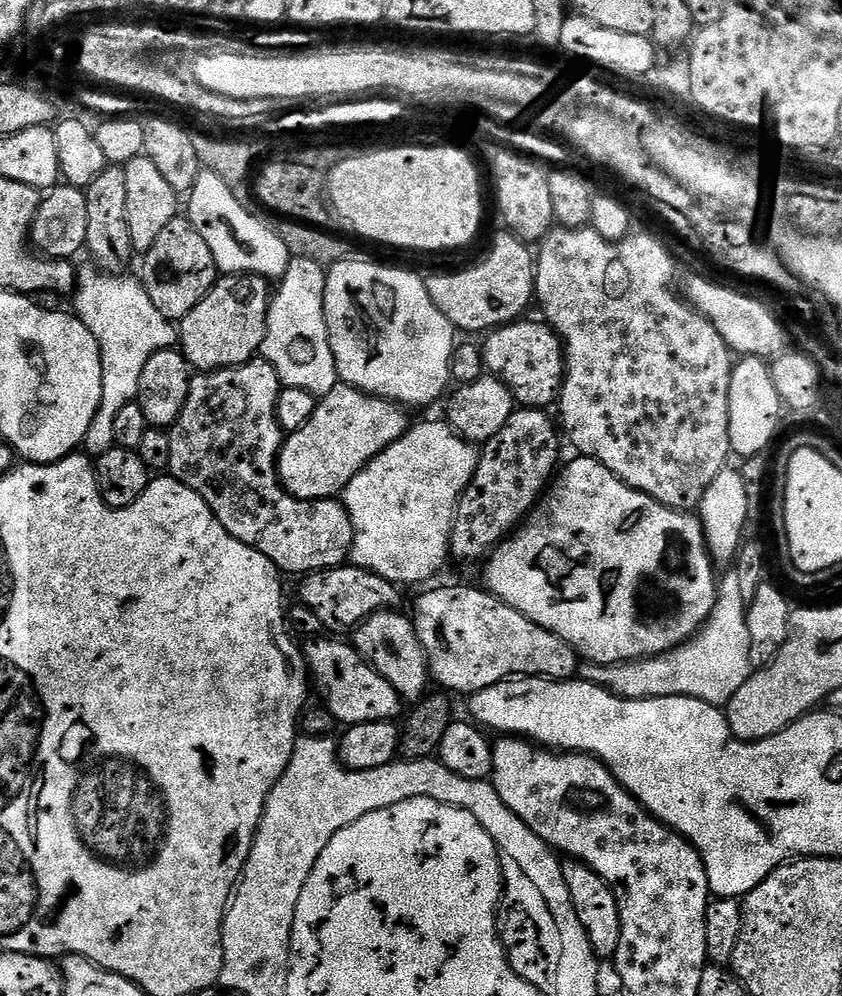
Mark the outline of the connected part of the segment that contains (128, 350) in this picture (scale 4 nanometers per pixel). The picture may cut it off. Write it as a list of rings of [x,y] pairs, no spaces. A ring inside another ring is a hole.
[[[81,267],[76,278],[74,314],[83,322],[86,330],[94,334],[102,358],[102,402],[98,406],[98,414],[94,414],[94,422],[90,422],[90,430],[82,445],[83,451],[89,457],[95,458],[106,454],[114,447],[114,418],[120,413],[122,406],[133,403],[139,397],[142,370],[146,370],[146,362],[150,362],[154,354],[177,343],[178,328],[173,321],[162,315],[158,306],[154,306],[154,302],[150,302],[150,294],[146,294],[144,285],[139,279],[132,277],[131,280],[131,275],[128,274],[109,276],[107,272],[99,271],[95,267],[87,267]]]

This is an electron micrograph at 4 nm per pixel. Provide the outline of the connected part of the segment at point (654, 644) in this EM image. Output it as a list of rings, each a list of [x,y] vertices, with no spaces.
[[[577,455],[575,459],[559,469],[558,475],[551,481],[550,487],[532,509],[526,522],[521,523],[514,534],[509,535],[488,557],[483,565],[483,568],[485,567],[483,587],[493,596],[497,596],[502,603],[518,610],[526,619],[533,620],[538,626],[550,630],[555,636],[565,640],[583,659],[585,656],[586,659],[593,660],[593,665],[596,666],[615,666],[634,660],[647,660],[651,656],[661,656],[664,652],[685,644],[710,618],[716,605],[718,591],[718,575],[716,576],[715,572],[717,569],[714,567],[712,557],[708,555],[708,545],[704,542],[704,528],[700,525],[699,519],[686,512],[673,512],[671,508],[662,506],[649,496],[626,487],[616,475],[606,470],[606,466],[602,466],[597,460],[581,455]]]

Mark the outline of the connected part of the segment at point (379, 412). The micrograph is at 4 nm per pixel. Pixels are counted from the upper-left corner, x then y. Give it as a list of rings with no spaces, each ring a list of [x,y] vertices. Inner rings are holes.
[[[340,382],[319,397],[314,414],[306,426],[291,433],[285,439],[280,450],[278,471],[280,482],[285,490],[300,500],[331,500],[339,497],[344,487],[360,473],[367,464],[378,454],[382,454],[391,444],[398,442],[410,427],[410,420],[404,417],[405,409],[382,400],[376,396],[369,396],[367,392],[359,392],[349,384]]]

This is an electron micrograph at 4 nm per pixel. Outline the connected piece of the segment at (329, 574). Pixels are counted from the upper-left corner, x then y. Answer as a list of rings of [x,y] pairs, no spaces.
[[[341,566],[325,572],[314,572],[303,577],[299,584],[299,603],[314,610],[318,622],[322,622],[324,629],[332,634],[351,633],[365,620],[371,620],[379,613],[395,609],[399,605],[396,603],[400,600],[401,592],[391,580],[355,566]]]

